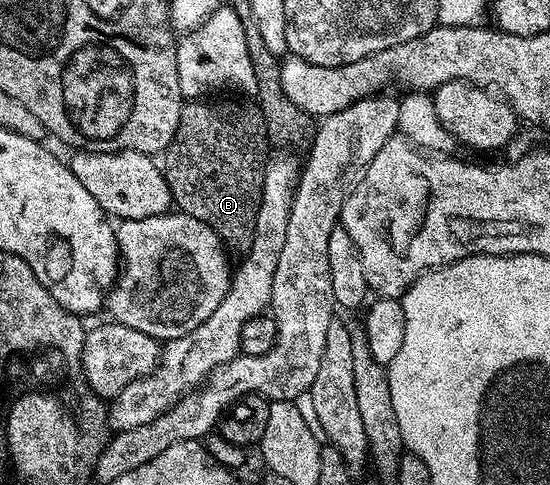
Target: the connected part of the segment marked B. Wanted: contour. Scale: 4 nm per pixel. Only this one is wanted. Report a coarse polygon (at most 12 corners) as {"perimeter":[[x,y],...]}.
{"perimeter":[[191,99],[174,208],[246,251],[269,156],[258,104]]}

